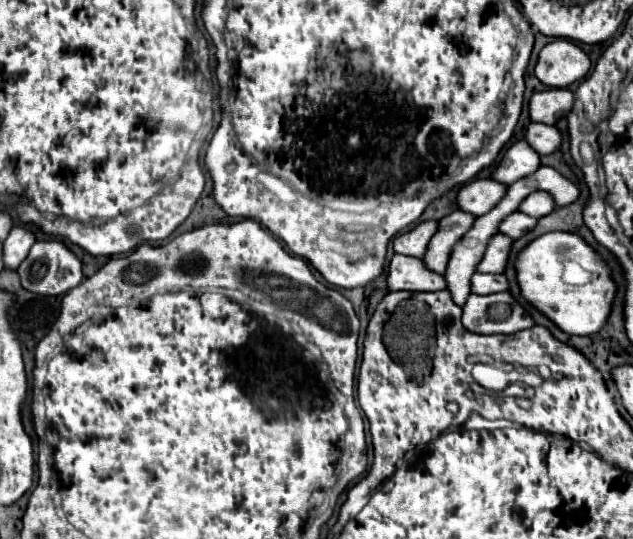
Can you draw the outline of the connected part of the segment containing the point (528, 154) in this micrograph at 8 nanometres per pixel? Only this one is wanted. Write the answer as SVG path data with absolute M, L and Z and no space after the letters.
M518 140L506 150L500 164L490 172L490 178L502 184L512 184L516 178L532 174L536 166L540 166L540 156L524 140Z

